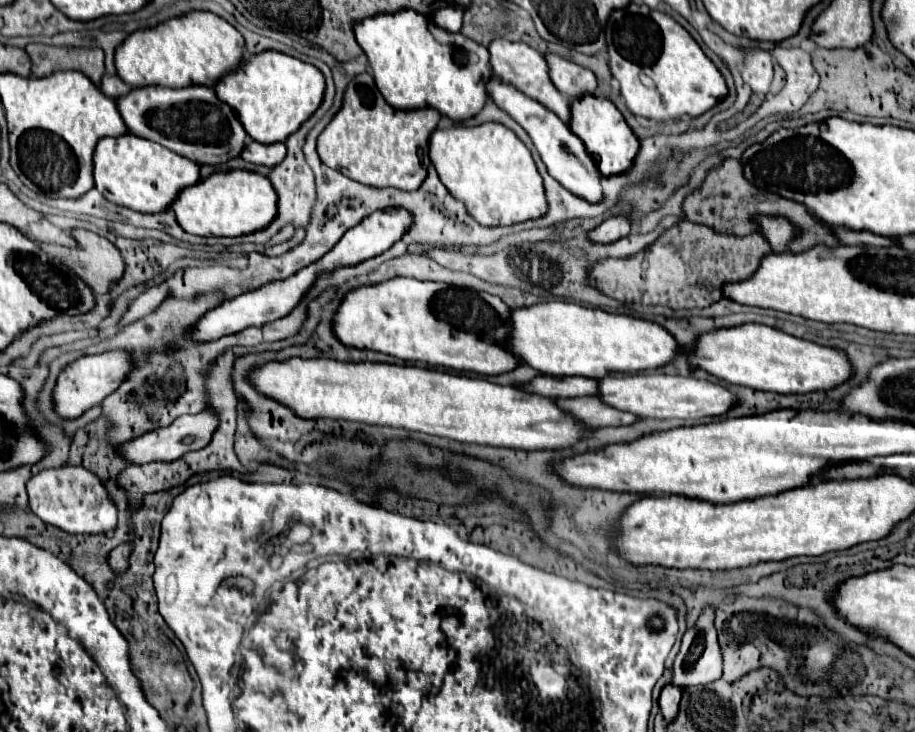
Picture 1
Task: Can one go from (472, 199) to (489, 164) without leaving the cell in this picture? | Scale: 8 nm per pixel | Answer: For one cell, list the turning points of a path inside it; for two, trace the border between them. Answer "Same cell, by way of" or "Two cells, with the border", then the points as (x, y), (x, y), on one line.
Same cell, by way of (484, 186)

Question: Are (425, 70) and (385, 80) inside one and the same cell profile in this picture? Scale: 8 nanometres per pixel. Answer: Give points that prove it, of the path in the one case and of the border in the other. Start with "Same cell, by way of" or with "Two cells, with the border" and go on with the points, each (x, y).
Same cell, by way of (410, 72)

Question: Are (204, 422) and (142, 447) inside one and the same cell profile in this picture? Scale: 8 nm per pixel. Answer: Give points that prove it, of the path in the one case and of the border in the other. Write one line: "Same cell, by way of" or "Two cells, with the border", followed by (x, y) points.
Same cell, by way of (174, 437)

